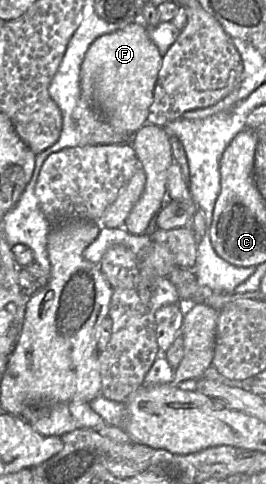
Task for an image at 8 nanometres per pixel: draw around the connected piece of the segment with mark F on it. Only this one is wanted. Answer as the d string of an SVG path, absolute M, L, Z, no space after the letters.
M130 23L123 29L98 37L87 50L80 71L81 95L97 107L107 122L118 132L134 134L147 123L154 88L162 65L162 56L150 39L147 28Z

